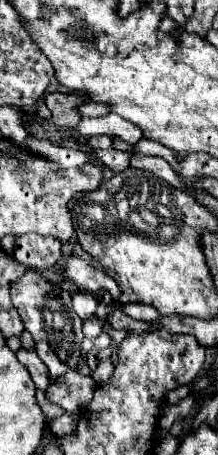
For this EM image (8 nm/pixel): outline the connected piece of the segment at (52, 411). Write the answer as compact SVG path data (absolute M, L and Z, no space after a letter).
M41 390L41 392L45 392L45 400L43 400L39 406L41 407L45 417L48 420L52 420L61 416L64 413L64 410L60 406L57 406L56 404L53 404L47 400L46 391Z

